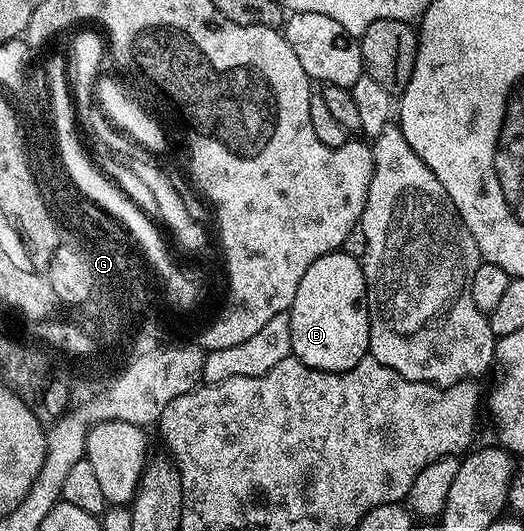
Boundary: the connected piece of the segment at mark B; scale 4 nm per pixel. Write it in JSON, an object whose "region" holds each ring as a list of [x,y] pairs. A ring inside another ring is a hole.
{"region":[[[327,253],[302,275],[294,303],[292,319],[292,353],[303,365],[327,373],[344,373],[369,356],[370,319],[364,266],[349,253]]]}

